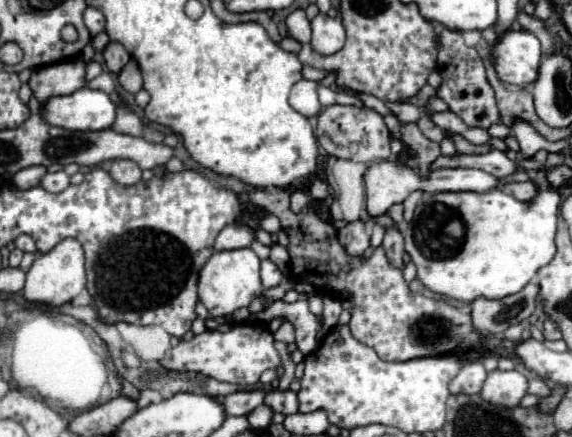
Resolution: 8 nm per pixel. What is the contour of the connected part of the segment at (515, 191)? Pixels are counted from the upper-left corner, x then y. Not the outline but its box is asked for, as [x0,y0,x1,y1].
[501,181,537,201]

